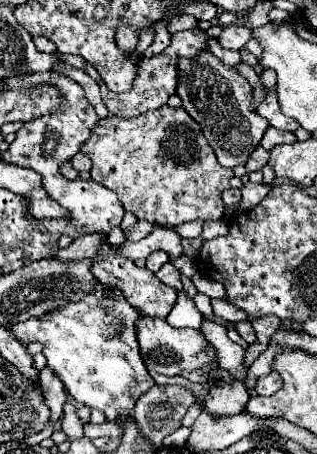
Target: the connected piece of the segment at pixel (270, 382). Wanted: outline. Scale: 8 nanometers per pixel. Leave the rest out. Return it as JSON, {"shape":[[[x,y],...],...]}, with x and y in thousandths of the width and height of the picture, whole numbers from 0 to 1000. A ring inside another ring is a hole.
{"shape":[[[858,817],[858,822],[845,822],[845,826],[833,826],[833,830],[814,835],[814,844],[808,844],[808,866],[814,866],[814,870],[858,870],[858,866],[871,866],[883,852],[890,852],[883,826],[871,826],[871,817]]]}

